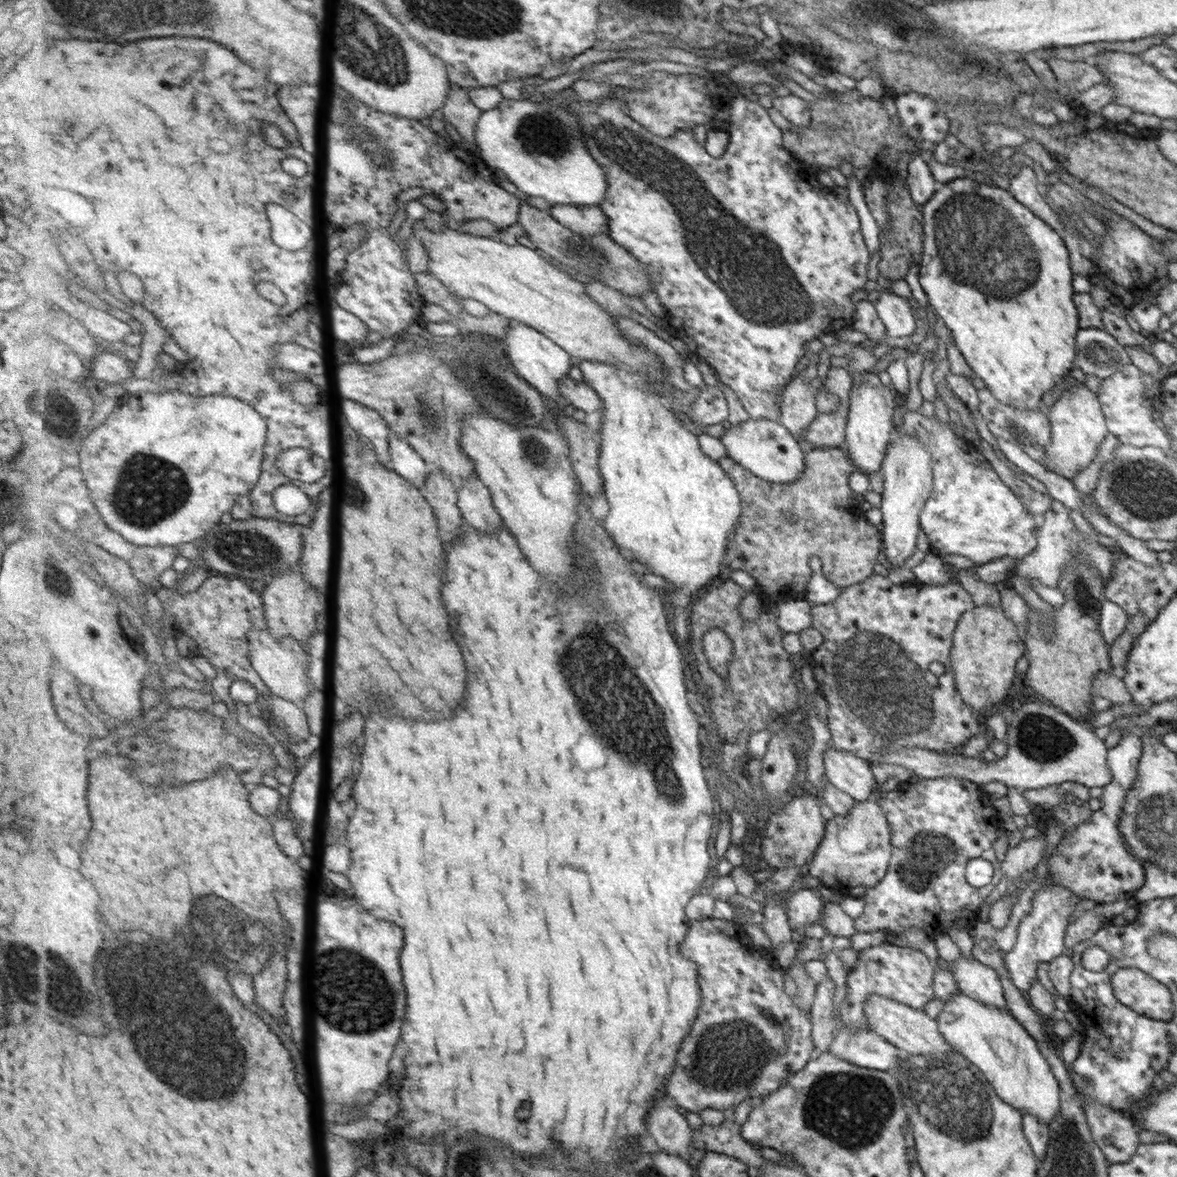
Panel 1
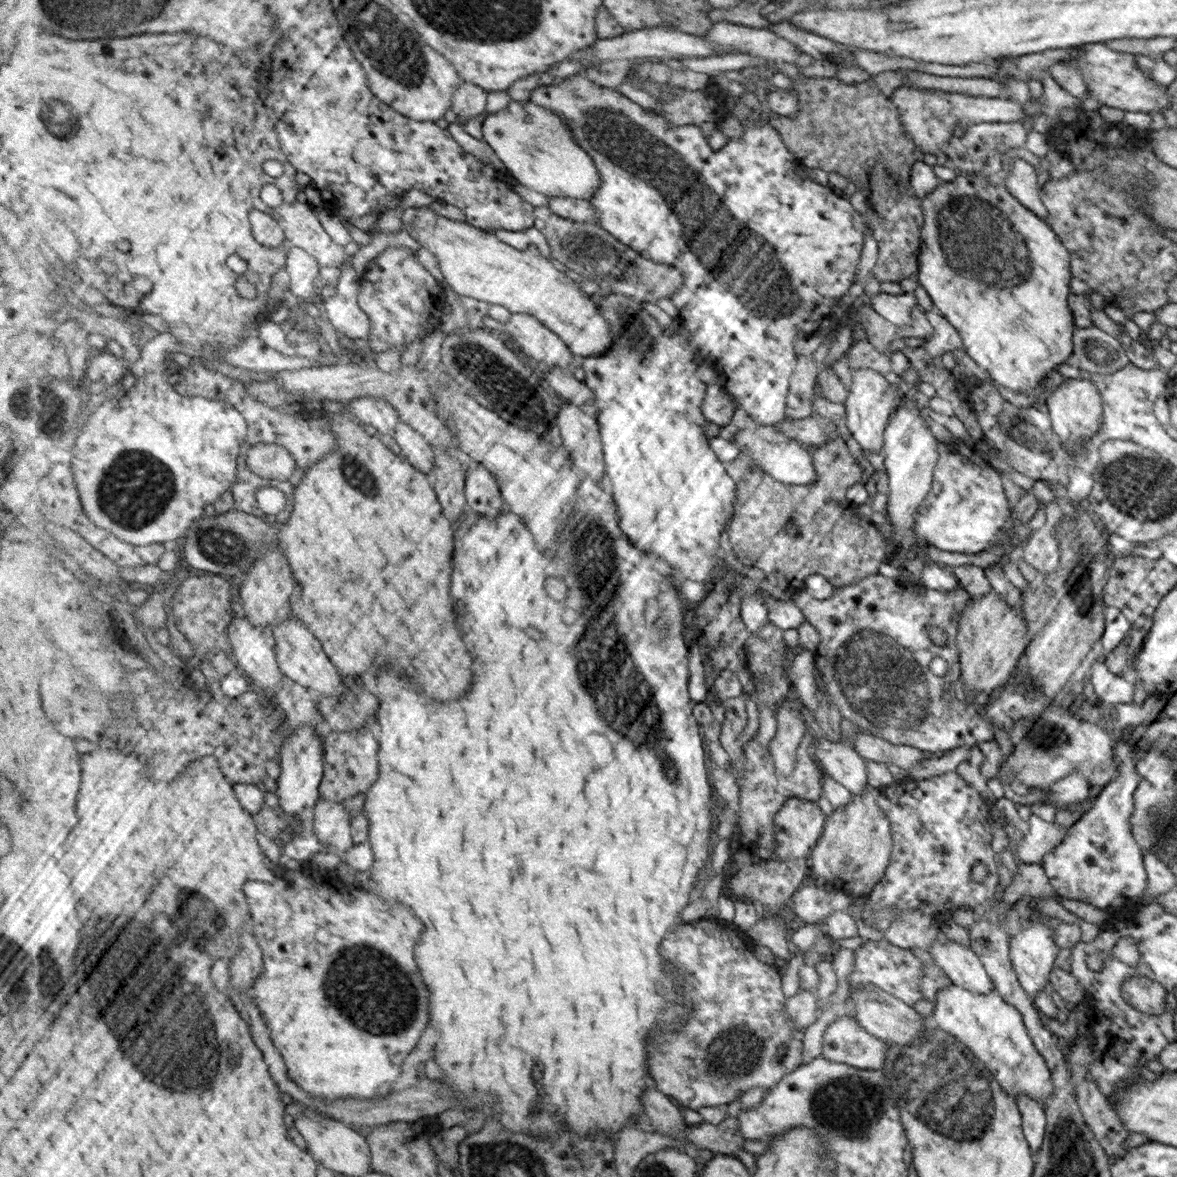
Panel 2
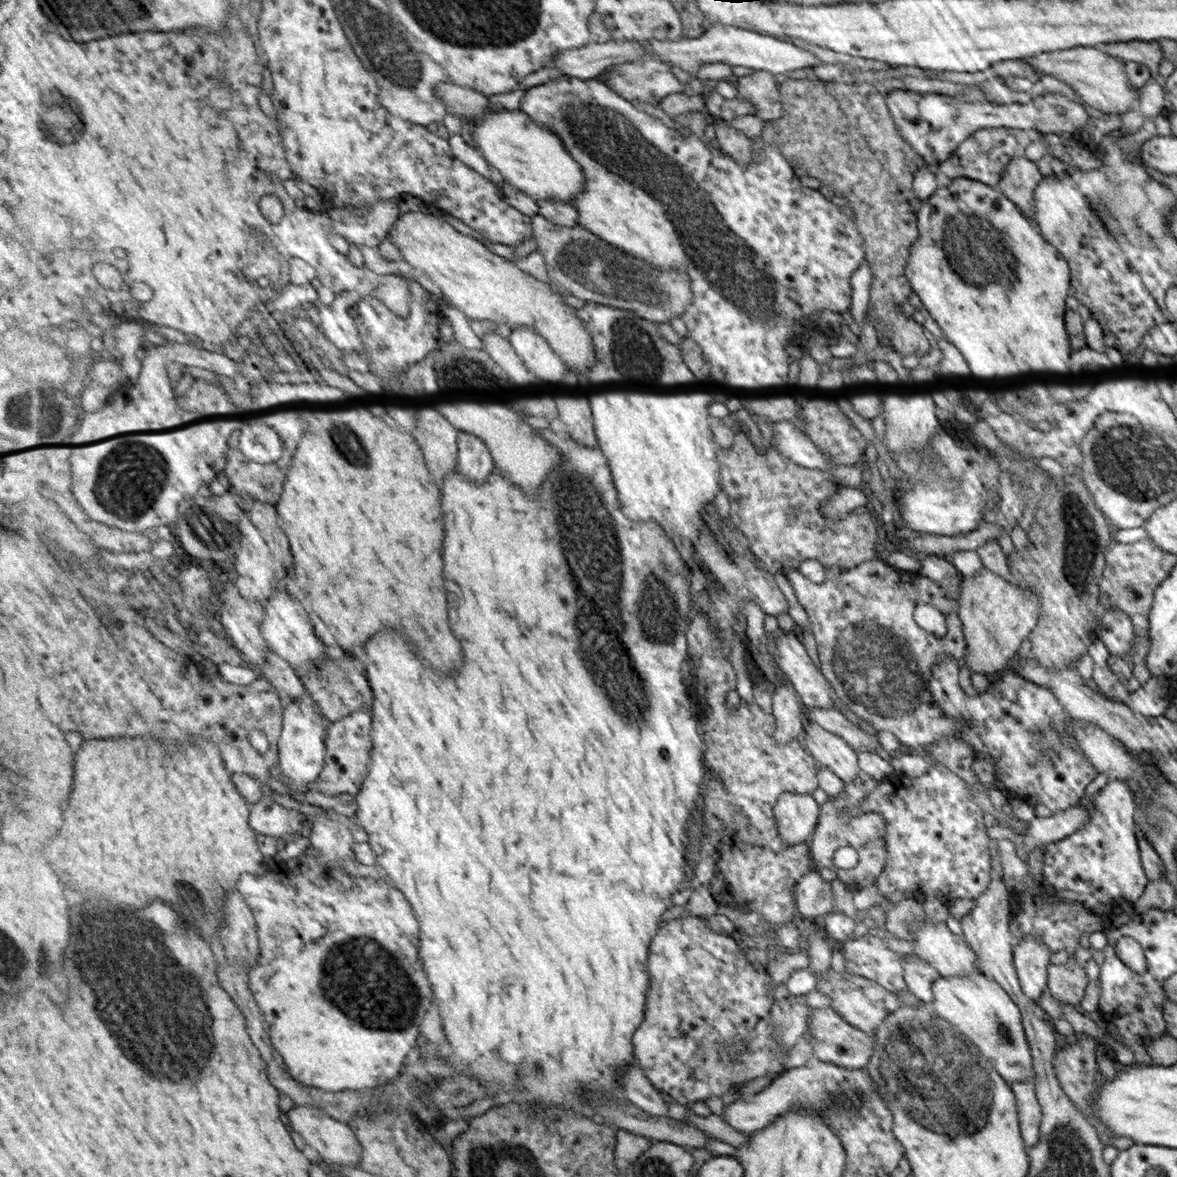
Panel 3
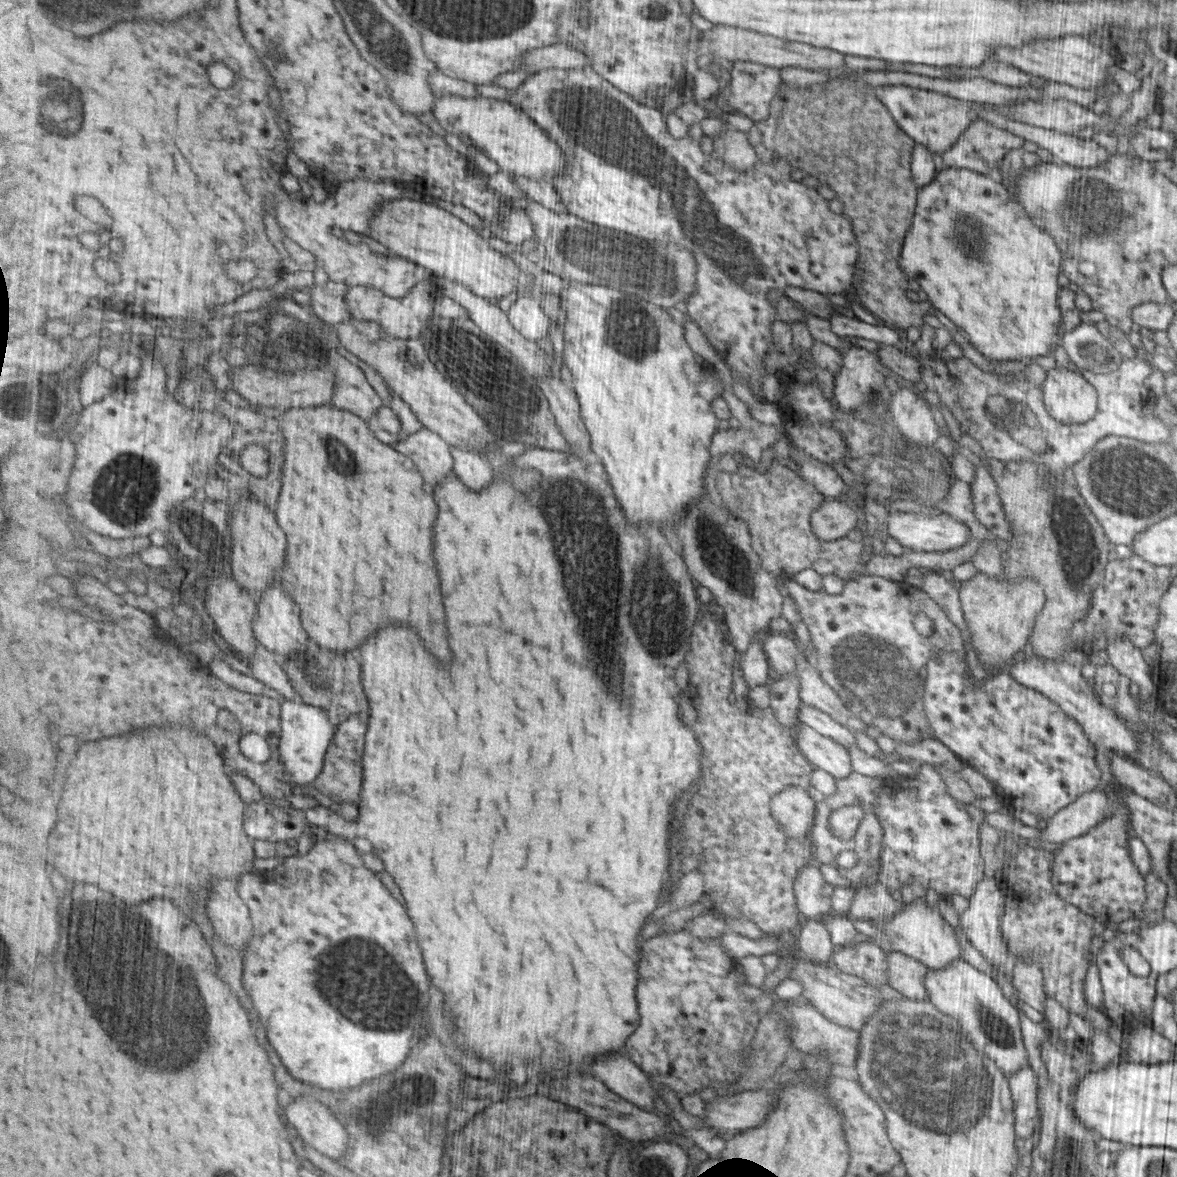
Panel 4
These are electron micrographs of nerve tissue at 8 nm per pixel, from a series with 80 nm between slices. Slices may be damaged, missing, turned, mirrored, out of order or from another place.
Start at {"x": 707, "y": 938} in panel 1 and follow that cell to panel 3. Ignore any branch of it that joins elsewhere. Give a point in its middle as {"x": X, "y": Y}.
{"x": 707, "y": 1028}

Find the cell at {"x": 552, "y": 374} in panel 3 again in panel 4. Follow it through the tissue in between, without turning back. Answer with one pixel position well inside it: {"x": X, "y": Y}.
{"x": 526, "y": 314}

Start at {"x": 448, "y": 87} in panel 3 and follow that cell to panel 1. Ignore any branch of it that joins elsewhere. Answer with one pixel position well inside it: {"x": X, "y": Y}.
{"x": 463, "y": 114}

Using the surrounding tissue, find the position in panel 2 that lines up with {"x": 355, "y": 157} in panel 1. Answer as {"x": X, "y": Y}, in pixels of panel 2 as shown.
{"x": 378, "y": 157}

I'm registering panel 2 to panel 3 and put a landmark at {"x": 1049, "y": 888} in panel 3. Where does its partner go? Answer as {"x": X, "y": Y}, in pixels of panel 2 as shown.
{"x": 1049, "y": 891}

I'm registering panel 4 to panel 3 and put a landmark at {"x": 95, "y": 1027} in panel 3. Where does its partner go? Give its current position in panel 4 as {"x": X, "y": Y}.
{"x": 95, "y": 1029}

